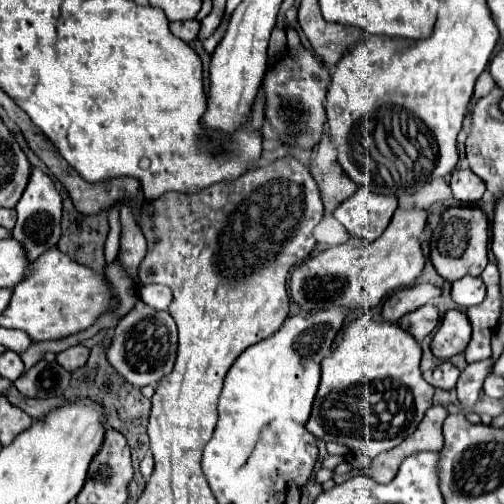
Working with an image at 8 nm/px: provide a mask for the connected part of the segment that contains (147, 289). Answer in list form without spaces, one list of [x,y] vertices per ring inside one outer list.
[[[141,285],[139,297],[153,309],[167,309],[173,295],[167,285]]]

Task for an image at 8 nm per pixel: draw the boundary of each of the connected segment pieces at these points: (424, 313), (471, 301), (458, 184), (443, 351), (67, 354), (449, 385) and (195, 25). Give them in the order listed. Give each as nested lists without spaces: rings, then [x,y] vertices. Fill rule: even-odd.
[[[431,303],[407,313],[403,319],[399,319],[399,325],[409,331],[417,341],[423,341],[439,323],[439,309]]]
[[[463,277],[453,283],[451,297],[463,309],[477,305],[485,299],[485,283],[481,277]]]
[[[455,169],[451,173],[451,191],[453,197],[461,203],[473,203],[479,201],[485,193],[485,183],[479,179],[471,169]]]
[[[447,311],[433,341],[431,351],[439,359],[449,359],[457,353],[463,353],[471,339],[471,321],[463,311]]]
[[[75,345],[75,347],[69,347],[61,353],[57,353],[57,363],[61,363],[67,371],[75,371],[85,365],[87,357],[89,357],[89,349],[83,345]]]
[[[443,361],[437,369],[425,371],[423,377],[425,377],[425,381],[431,383],[433,387],[439,387],[439,389],[453,389],[455,383],[457,383],[457,379],[459,379],[459,369],[457,369],[453,363]]]
[[[199,21],[171,23],[171,25],[169,25],[169,29],[171,29],[171,33],[173,33],[175,37],[183,39],[185,43],[189,43],[189,41],[193,41],[193,39],[197,37],[197,33],[199,33]]]

